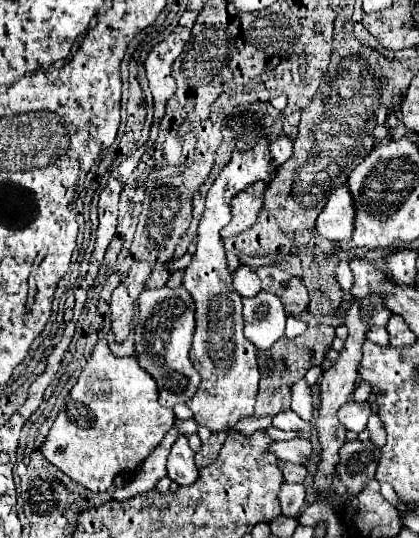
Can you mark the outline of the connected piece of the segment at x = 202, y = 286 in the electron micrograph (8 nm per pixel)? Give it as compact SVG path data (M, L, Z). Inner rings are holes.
M261 140L251 152L233 152L231 162L223 168L207 192L205 212L197 228L197 250L191 264L185 268L183 286L191 292L197 306L197 328L191 346L191 360L201 374L199 390L187 406L191 408L197 424L207 426L211 432L223 432L233 428L241 418L251 416L259 384L257 348L243 336L243 304L241 296L231 288L233 274L227 268L227 256L219 230L231 218L231 198L257 180L267 182L271 172L273 168L267 140Z

